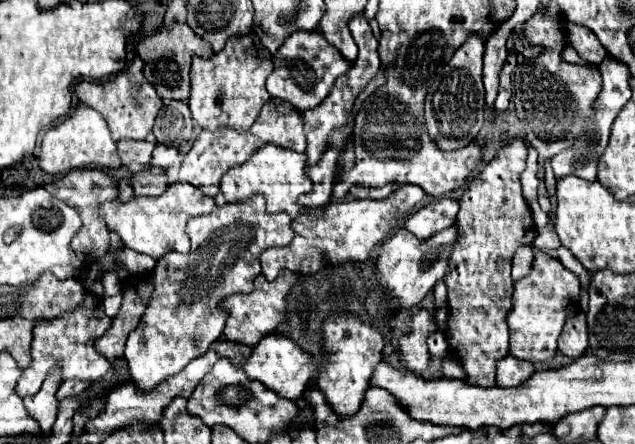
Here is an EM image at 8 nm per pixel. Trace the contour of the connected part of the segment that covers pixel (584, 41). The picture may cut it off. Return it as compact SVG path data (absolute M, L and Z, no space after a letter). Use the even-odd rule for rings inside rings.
M567 23L567 39L577 49L577 53L593 65L599 65L607 57L607 51L603 49L603 45L599 45L599 39L595 37L595 33L591 33L591 29L583 25Z

